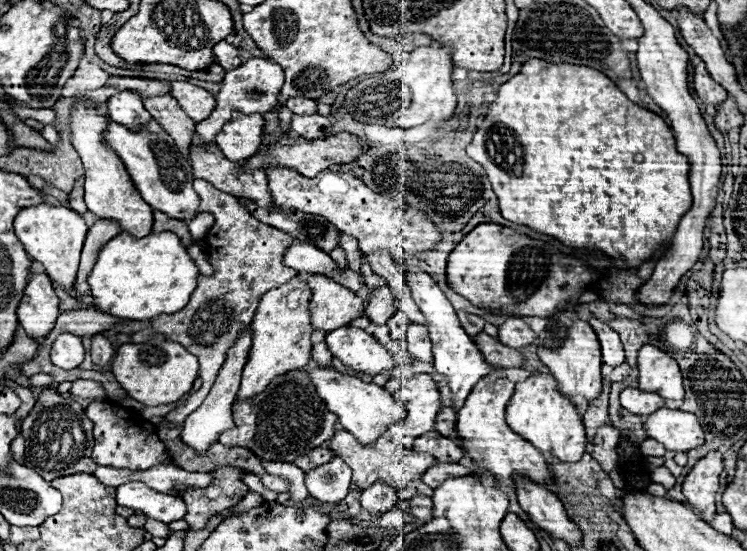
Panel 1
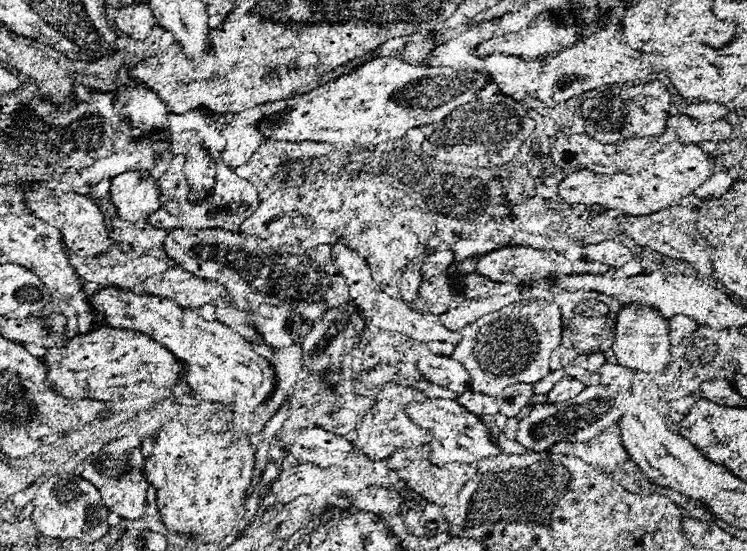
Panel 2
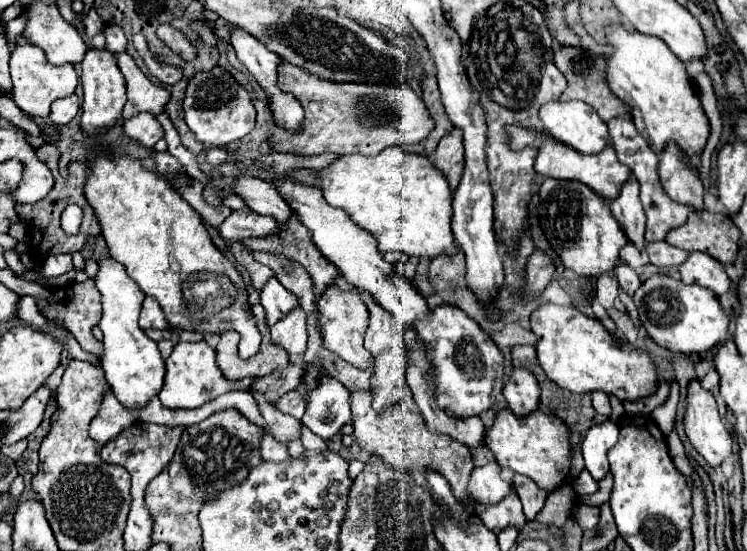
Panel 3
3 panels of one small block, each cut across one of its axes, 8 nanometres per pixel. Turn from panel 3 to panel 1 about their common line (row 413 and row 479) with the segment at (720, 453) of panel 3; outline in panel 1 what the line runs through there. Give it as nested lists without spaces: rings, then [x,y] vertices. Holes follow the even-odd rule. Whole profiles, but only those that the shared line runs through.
[[[710,452],[688,472],[682,492],[690,506],[700,510],[700,518],[710,522],[716,516],[716,492],[718,492],[718,476],[722,472],[722,454]]]

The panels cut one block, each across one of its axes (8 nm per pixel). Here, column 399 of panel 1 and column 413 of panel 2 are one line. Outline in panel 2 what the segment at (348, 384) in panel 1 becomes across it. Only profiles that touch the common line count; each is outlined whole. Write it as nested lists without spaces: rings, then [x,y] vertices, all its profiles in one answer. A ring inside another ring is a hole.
[[[420,398],[408,404],[406,408],[408,416],[420,424],[428,434],[428,446],[430,446],[430,462],[436,466],[444,466],[450,462],[478,462],[480,458],[488,458],[500,452],[498,446],[494,446],[486,426],[480,422],[478,416],[464,410],[456,400],[452,398]]]

